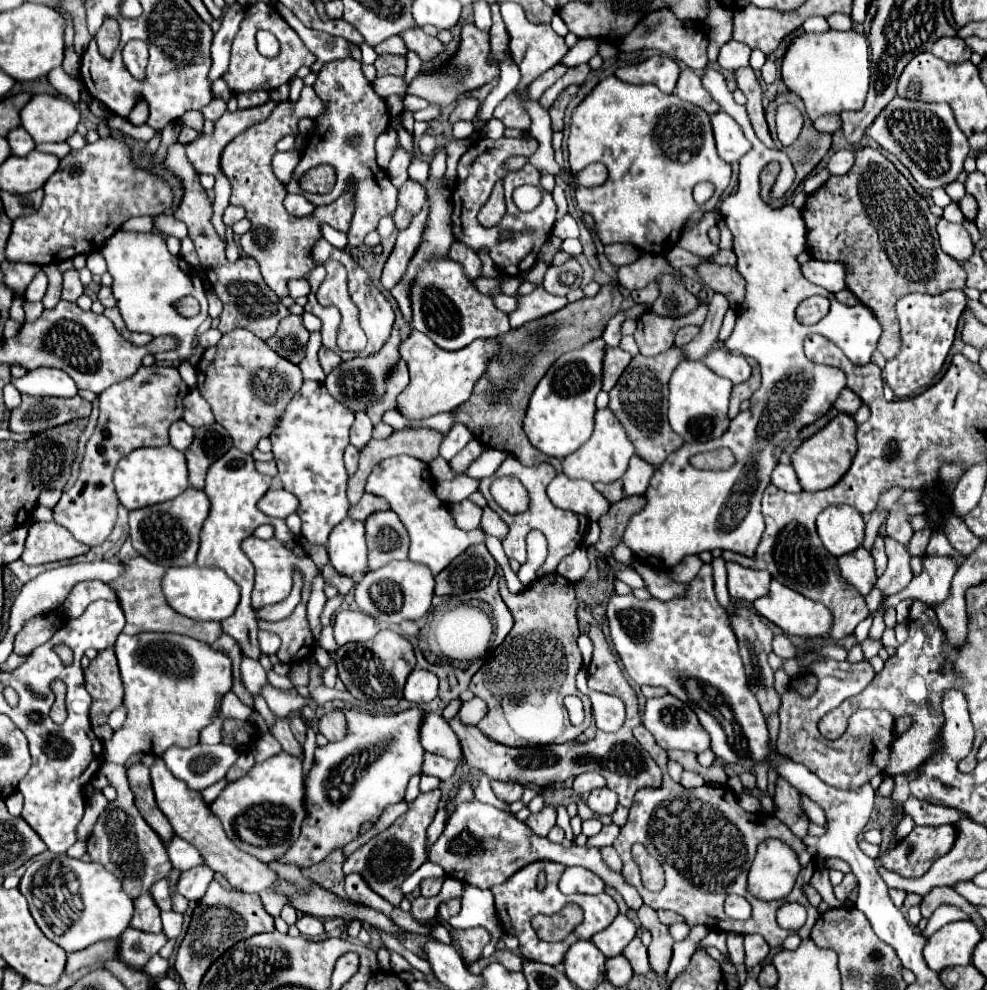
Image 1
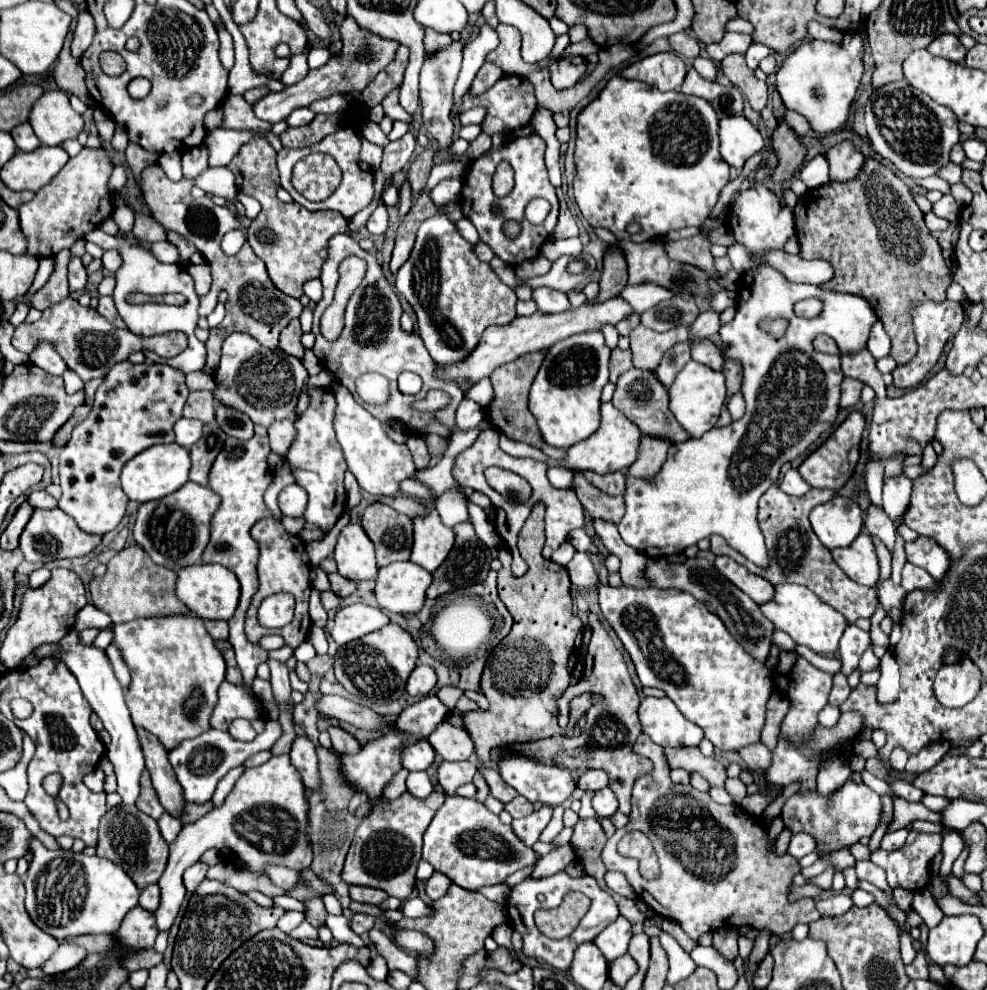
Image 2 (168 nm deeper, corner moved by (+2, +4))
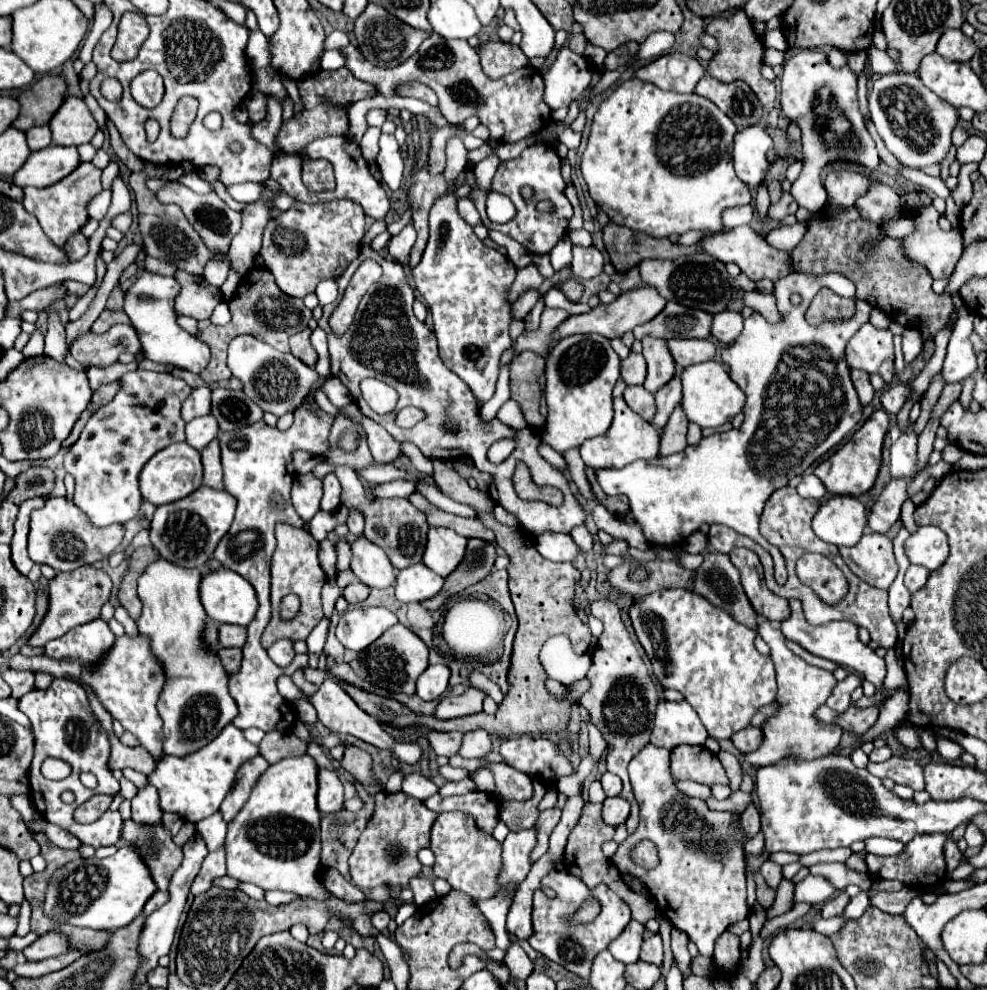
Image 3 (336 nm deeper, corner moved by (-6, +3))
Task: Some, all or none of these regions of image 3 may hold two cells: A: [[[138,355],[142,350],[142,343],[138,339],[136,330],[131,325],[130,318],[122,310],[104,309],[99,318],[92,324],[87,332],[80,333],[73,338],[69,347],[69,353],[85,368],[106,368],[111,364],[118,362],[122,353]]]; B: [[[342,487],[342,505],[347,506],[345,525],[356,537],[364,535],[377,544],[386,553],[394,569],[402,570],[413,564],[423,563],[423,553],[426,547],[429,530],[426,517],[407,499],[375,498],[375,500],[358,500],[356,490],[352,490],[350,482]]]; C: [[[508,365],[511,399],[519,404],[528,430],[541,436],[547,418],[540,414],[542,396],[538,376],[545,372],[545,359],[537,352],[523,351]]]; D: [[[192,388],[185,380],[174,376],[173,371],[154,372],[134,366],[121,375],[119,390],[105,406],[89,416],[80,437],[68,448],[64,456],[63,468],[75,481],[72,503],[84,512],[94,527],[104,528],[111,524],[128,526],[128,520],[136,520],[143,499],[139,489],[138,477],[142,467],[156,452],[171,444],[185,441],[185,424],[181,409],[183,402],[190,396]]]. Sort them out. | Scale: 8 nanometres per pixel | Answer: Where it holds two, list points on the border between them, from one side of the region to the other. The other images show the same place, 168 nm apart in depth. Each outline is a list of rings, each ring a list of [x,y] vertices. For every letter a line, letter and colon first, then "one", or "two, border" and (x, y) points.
A: two, border (130, 325), (116, 322), (102, 332), (91, 329)
B: two, border (348, 508), (356, 506), (364, 516), (363, 534)
C: one
D: one

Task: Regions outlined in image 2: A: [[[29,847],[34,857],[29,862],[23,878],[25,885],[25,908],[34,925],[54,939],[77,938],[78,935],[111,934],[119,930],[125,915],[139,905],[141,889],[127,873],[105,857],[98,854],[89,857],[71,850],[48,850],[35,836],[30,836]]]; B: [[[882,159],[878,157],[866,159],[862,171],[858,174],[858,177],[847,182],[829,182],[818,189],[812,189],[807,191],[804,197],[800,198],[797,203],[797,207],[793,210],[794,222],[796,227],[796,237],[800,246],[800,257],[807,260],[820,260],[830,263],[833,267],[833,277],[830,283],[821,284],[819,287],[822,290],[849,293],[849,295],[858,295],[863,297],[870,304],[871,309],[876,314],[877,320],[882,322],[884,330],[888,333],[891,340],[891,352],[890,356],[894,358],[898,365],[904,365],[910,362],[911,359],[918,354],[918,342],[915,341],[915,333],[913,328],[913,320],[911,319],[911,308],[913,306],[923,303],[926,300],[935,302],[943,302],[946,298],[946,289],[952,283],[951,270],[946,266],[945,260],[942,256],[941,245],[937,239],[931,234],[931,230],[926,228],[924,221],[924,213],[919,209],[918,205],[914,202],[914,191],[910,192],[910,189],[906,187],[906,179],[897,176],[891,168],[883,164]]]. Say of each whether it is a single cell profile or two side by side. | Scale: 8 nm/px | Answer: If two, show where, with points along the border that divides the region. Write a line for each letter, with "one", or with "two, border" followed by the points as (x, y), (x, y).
A: one
B: one

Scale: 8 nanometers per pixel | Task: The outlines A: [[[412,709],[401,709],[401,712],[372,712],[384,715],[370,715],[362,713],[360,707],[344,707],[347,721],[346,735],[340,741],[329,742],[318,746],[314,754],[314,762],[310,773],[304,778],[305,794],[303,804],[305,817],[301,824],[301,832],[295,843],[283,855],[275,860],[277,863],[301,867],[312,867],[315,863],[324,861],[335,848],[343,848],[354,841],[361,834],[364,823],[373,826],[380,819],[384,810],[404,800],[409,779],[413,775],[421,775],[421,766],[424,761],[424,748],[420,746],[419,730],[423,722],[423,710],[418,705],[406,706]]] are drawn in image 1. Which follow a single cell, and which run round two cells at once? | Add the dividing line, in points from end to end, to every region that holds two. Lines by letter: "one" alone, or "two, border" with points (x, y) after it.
A: one

